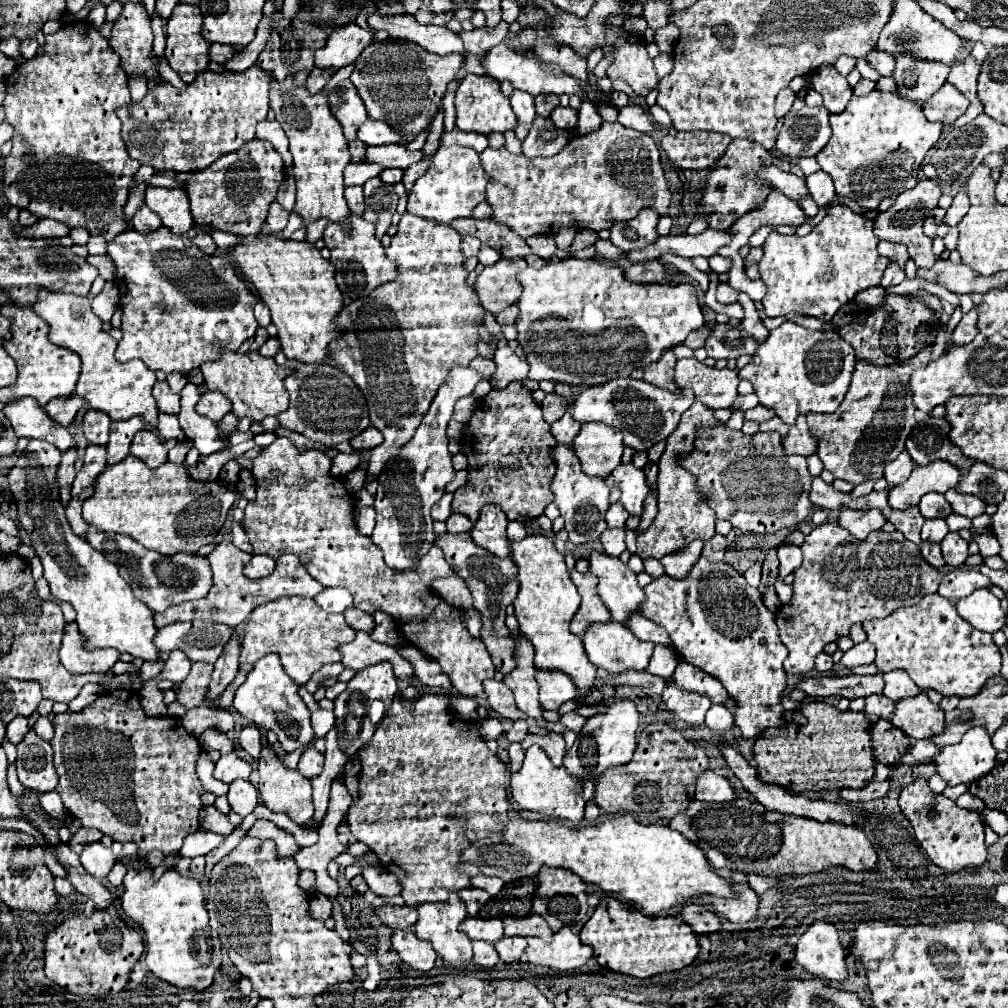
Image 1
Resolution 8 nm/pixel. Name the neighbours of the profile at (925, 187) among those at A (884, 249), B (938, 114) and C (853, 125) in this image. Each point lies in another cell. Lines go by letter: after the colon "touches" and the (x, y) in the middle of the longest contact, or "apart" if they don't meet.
A: touches (897, 242)
B: apart
C: touches (908, 188)

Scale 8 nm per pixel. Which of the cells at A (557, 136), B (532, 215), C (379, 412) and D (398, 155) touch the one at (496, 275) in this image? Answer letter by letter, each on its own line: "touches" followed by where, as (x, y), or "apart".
A: apart
B: apart
C: touches (478, 300)
D: apart

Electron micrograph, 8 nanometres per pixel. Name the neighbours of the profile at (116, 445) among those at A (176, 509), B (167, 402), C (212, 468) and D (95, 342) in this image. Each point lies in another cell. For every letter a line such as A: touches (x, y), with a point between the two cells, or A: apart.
A: touches (119, 461)
B: apart
C: apart
D: touches (130, 419)

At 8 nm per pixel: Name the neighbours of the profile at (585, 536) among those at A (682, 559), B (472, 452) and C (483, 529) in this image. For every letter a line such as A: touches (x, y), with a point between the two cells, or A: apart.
A: apart
B: touches (555, 472)
C: apart

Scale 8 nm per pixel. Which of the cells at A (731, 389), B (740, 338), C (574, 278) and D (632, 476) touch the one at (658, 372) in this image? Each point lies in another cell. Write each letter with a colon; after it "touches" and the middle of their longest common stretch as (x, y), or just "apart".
A: touches (673, 375)
B: apart
C: touches (659, 358)
D: apart

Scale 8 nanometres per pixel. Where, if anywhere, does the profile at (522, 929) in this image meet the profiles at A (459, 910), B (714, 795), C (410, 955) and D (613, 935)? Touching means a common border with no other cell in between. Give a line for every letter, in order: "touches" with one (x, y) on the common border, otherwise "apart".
A: apart
B: apart
C: apart
D: apart

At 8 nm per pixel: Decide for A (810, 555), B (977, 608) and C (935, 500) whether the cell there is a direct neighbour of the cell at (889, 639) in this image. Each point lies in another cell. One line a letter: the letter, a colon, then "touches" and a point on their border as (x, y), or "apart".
A: touches (899, 608)
B: touches (968, 622)
C: apart

